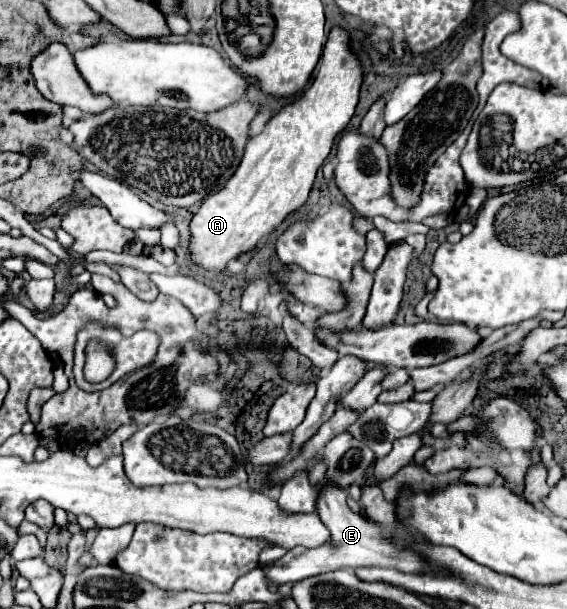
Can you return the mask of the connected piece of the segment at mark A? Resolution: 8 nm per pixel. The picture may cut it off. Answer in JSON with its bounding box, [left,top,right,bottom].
[190,27,362,271]

